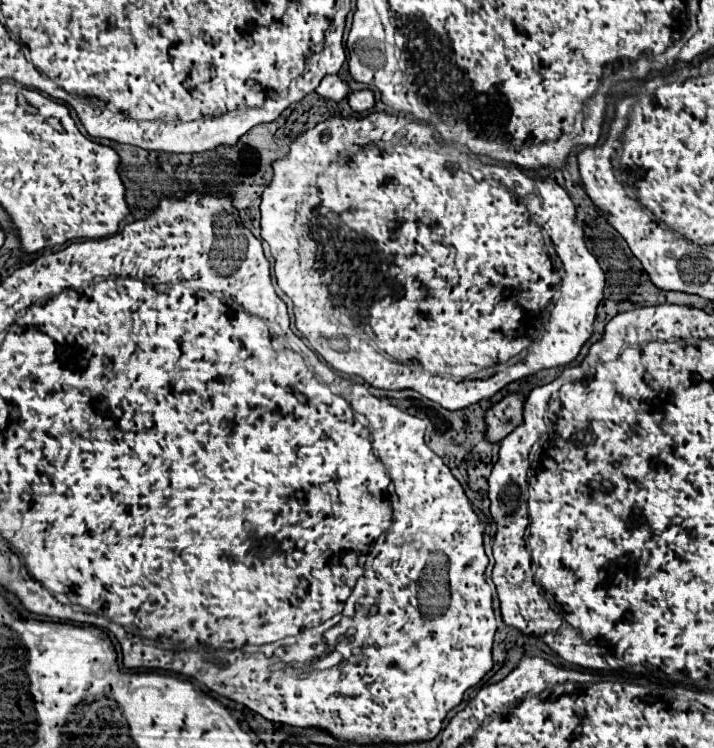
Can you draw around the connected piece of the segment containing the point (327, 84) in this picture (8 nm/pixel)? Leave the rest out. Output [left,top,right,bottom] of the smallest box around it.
[317,76,351,100]

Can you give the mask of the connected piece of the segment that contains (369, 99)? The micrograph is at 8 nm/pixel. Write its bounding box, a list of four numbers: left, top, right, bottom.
[349,88,375,112]

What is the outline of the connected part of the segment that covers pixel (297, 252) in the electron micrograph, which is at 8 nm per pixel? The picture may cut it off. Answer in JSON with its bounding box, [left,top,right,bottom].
[261,107,605,410]

